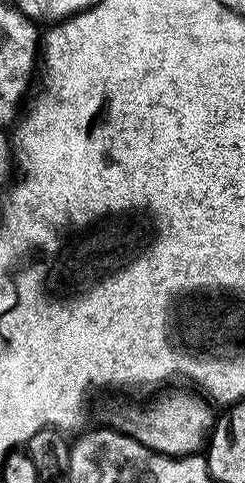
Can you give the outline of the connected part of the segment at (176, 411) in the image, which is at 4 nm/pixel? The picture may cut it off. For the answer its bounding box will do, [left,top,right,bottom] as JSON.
[110,388,214,457]

